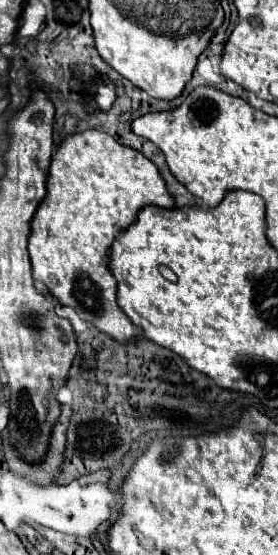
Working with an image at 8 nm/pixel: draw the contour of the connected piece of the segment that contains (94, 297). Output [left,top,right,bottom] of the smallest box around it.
[28,129,174,343]

